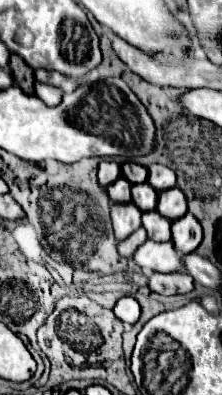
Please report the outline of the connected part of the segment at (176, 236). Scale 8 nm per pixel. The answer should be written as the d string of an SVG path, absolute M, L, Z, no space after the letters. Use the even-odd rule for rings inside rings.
M185 214L183 218L177 218L173 220L173 242L175 242L175 248L181 252L181 254L189 254L193 250L197 250L197 246L201 244L203 240L203 230L201 230L201 224L199 220L193 216L193 214Z

